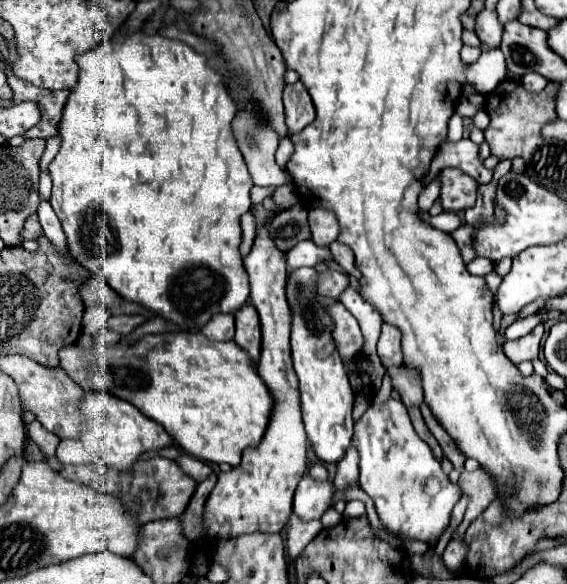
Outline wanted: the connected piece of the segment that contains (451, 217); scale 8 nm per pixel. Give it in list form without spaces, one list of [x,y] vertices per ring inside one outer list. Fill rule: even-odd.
[[[442,212],[440,216],[434,216],[430,218],[430,224],[438,230],[444,230],[444,232],[454,232],[456,228],[462,226],[462,218],[454,212]]]

